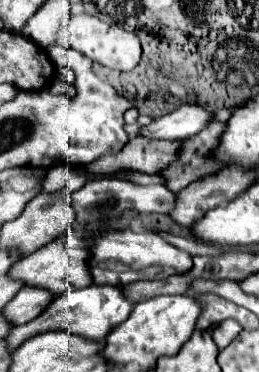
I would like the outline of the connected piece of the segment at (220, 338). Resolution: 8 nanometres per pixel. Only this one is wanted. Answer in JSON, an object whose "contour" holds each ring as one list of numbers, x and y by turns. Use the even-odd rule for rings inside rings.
{"contour":[[224,320,218,324,218,328,212,330,212,336,214,336,214,342,218,344,218,348,226,348,238,334,242,332,242,326,234,320]]}

